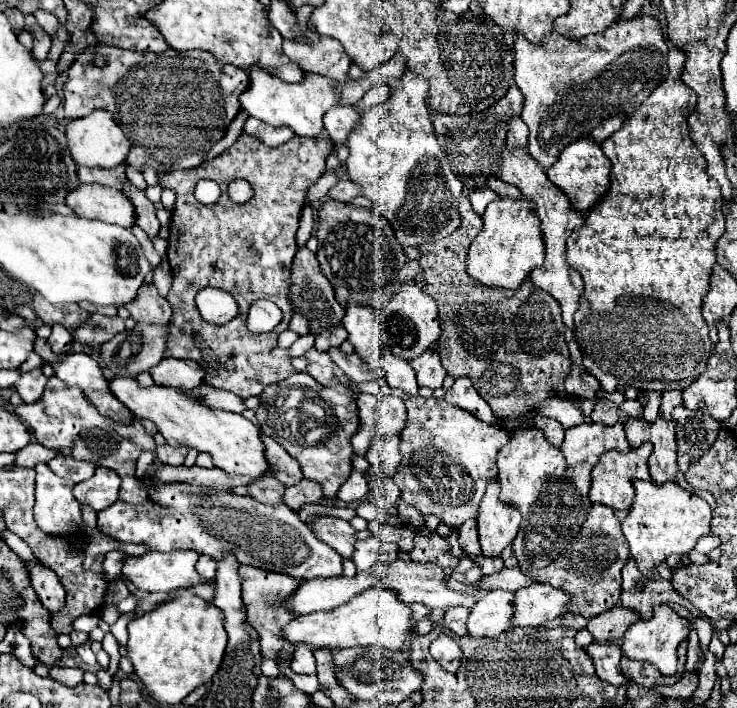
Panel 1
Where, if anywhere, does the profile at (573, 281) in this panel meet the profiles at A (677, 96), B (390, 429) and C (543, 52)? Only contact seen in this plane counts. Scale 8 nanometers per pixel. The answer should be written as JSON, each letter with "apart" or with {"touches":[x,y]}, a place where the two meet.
{"A":{"touches":[576,271]},"B":"apart","C":{"touches":[534,160]}}

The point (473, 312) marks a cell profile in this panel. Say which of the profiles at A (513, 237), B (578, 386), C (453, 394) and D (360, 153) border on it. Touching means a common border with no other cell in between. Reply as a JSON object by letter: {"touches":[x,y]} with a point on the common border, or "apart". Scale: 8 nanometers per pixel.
{"A":{"touches":[478,280]},"B":{"touches":[566,379]},"C":{"touches":[480,395]},"D":{"touches":[453,231]}}

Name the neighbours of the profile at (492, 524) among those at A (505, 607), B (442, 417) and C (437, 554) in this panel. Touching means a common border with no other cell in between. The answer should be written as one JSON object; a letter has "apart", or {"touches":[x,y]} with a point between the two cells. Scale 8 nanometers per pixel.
{"A":"apart","B":{"touches":[483,495]},"C":"apart"}

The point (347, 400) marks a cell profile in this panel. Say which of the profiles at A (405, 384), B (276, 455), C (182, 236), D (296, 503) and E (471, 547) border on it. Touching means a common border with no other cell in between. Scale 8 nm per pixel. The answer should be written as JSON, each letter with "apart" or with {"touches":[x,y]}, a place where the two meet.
{"A":"apart","B":{"touches":[285,450]},"C":{"touches":[276,382]},"D":{"touches":[316,483]},"E":"apart"}

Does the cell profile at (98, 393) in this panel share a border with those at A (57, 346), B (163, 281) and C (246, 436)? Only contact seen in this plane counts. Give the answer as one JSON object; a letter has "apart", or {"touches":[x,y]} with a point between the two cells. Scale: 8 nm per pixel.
{"A":{"touches":[54,352]},"B":"apart","C":{"touches":[119,399]}}

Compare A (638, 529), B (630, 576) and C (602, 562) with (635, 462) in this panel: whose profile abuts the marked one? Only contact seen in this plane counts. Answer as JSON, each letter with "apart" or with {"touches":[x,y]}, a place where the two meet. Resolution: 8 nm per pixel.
{"A":{"touches":[634,489]},"B":"apart","C":{"touches":[604,504]}}

